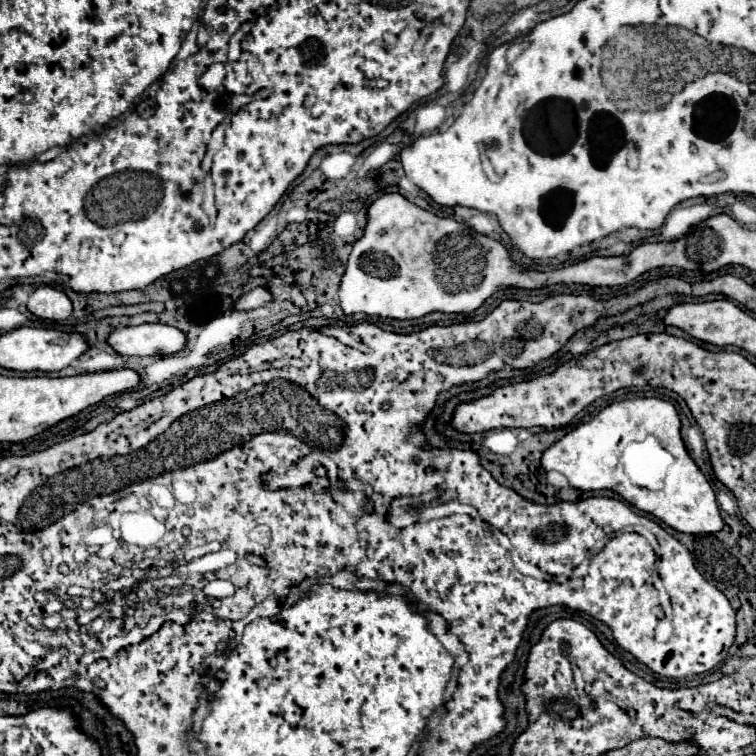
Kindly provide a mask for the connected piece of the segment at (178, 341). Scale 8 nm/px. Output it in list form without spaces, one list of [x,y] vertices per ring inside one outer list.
[[[140,324],[118,328],[110,334],[108,344],[126,356],[168,356],[186,348],[186,334],[166,324]]]

